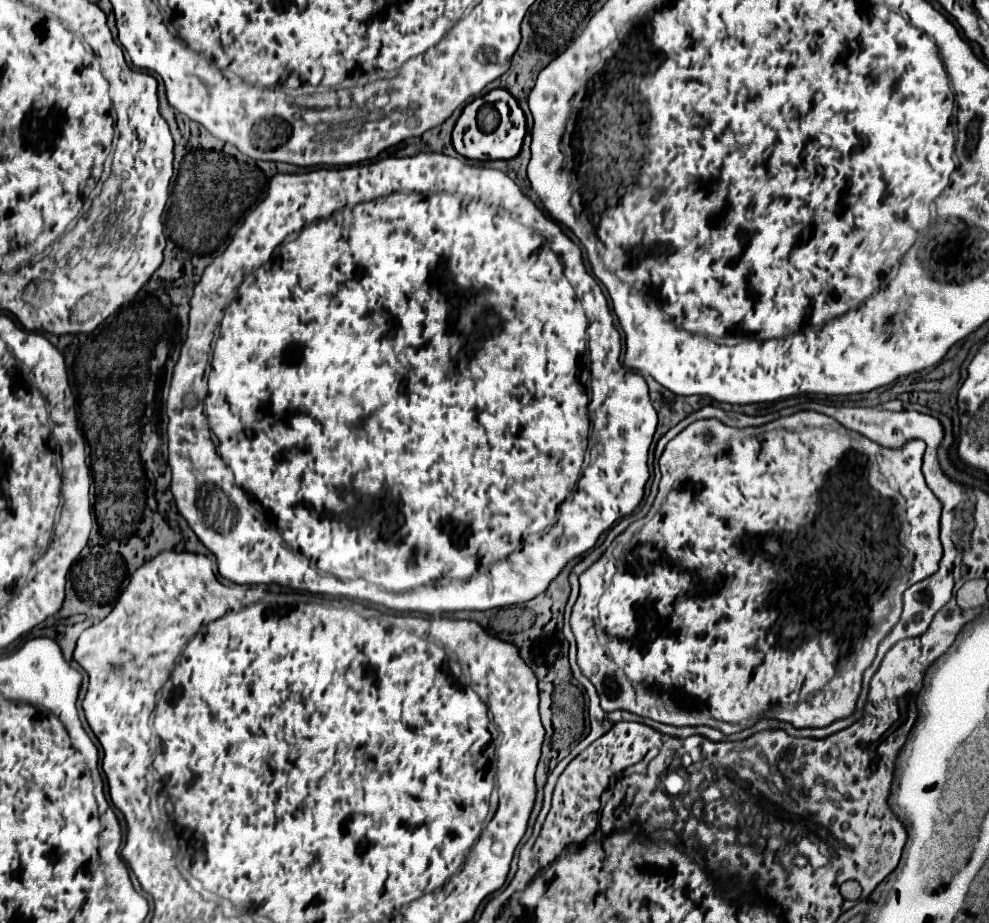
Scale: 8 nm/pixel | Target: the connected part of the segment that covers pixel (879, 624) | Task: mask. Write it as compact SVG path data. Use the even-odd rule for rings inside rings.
M797 412L793 416L777 418L759 428L731 428L715 418L691 422L683 432L679 432L665 446L659 458L659 468L663 476L659 482L655 504L649 510L649 514L643 520L631 524L621 536L617 536L613 544L609 546L609 550L603 554L603 558L579 576L581 592L571 612L571 628L577 638L577 662L583 674L597 688L597 694L601 698L601 708L607 712L627 710L627 712L635 712L639 716L653 718L657 722L673 724L673 726L711 726L711 728L719 728L725 734L731 734L733 726L735 726L735 732L743 728L751 728L759 718L777 718L783 722L791 722L795 728L819 728L839 718L847 718L855 710L855 702L861 692L863 672L871 666L879 642L889 634L889 630L895 624L895 622L887 622L887 618L899 616L895 596L893 596L893 604L885 608L885 616L877 616L877 620L873 620L873 616L857 616L853 608L869 608L869 604L877 604L877 600L885 600L885 592L891 586L891 582L897 580L897 576L903 580L905 576L909 576L907 550L911 550L913 554L913 550L923 552L921 548L925 548L925 552L929 552L929 548L943 548L939 540L941 502L929 490L921 474L923 452L925 452L923 440L911 440L901 450L883 448L856 432L841 428L841 424L837 424L835 420L819 412ZM865 456L879 456L877 464L879 464L881 476L887 480L887 486L891 490L903 496L905 534L901 534L901 526L899 526L901 510L899 506L893 504L891 494L877 492L875 488L869 486ZM855 650L859 650L855 654L855 672L861 672L861 676L857 674L853 680L849 678L849 704L835 704L833 698L831 702L829 698L811 698L813 692L821 690L829 680L835 678L837 666L841 662L847 662Z

